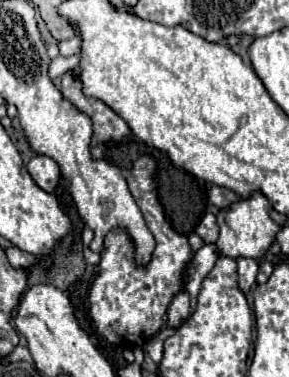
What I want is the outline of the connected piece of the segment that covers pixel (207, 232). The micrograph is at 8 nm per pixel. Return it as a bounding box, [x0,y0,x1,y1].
[195,213,219,243]

